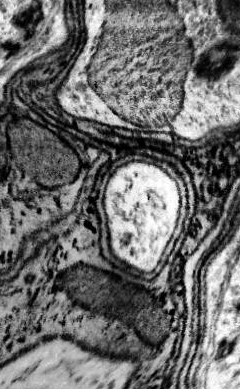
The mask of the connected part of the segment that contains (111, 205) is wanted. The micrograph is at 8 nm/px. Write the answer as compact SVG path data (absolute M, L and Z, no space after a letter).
M131 161L121 165L105 189L105 213L109 229L109 247L117 261L139 273L151 273L173 231L179 217L179 189L177 183L155 163Z

